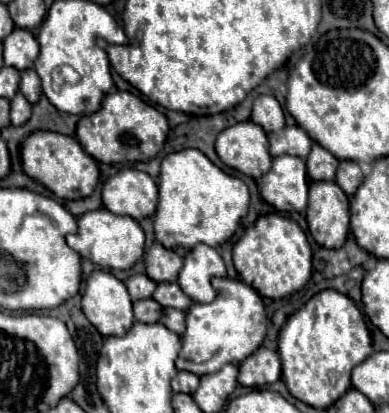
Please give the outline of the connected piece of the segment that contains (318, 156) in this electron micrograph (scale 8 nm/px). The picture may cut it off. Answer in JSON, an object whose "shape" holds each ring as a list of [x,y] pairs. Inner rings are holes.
{"shape":[[[313,143],[311,153],[307,157],[307,175],[313,181],[331,181],[335,179],[335,171],[337,171],[339,161],[319,143]]]}

